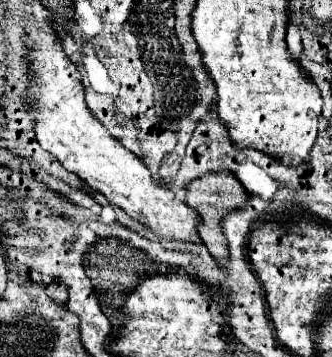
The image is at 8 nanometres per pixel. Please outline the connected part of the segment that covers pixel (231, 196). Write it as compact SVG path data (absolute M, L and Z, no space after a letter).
M217 171L217 173L209 173L209 175L203 175L191 183L187 183L187 195L185 195L185 203L189 203L189 207L193 207L197 211L197 215L201 215L201 231L199 231L199 237L201 241L207 245L209 253L213 255L213 259L221 265L229 263L229 247L227 247L227 241L221 233L221 217L229 211L229 209L237 209L241 207L249 197L247 197L247 191L243 189L243 185L239 183L239 179L231 173L231 171Z

